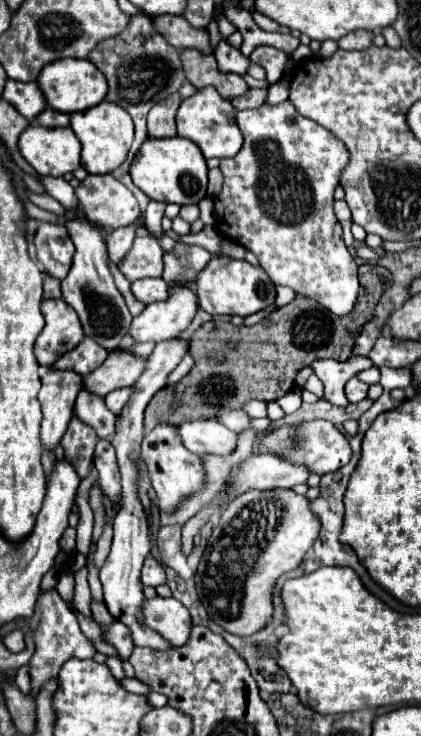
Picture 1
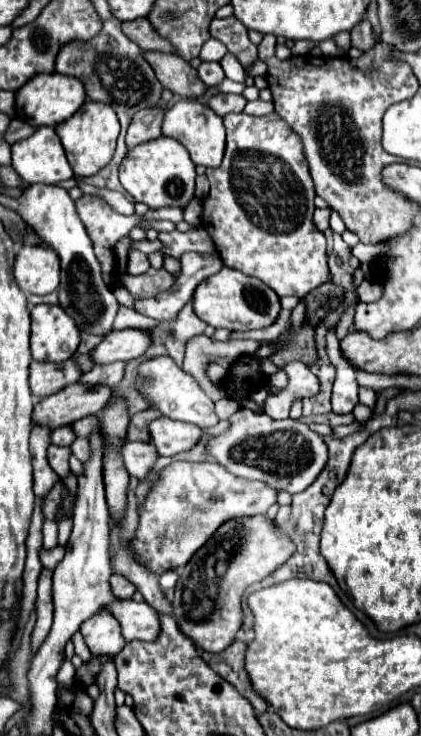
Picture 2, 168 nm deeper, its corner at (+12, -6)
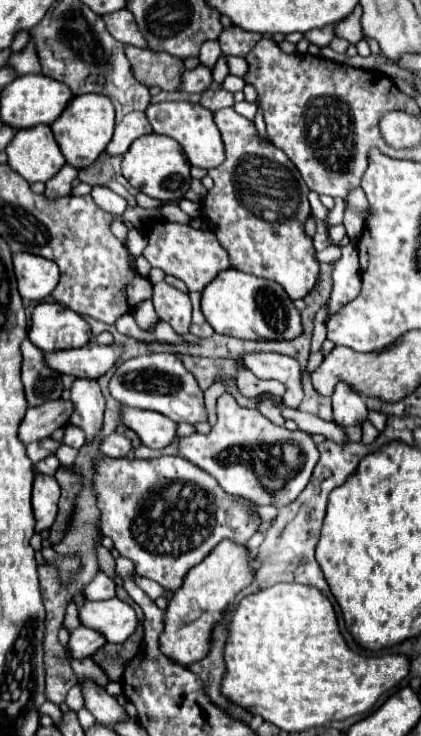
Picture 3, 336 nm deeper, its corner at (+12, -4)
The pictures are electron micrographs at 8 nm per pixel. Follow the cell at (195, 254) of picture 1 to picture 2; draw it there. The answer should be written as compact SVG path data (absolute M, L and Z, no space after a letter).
M150 268L142 276L122 274L122 286L136 298L152 298L152 296L172 288L174 282L176 282L176 278L170 276L166 270L154 270L154 268Z

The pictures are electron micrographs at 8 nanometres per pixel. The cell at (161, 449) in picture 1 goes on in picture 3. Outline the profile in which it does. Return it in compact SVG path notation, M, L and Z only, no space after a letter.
M112 434L102 442L102 452L108 458L126 458L134 450L132 442L122 434Z

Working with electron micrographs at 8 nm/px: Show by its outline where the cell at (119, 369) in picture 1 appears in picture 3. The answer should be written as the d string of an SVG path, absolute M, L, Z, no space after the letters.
M48 400L40 408L28 408L20 424L18 436L24 444L48 438L56 428L64 426L72 416L72 400Z

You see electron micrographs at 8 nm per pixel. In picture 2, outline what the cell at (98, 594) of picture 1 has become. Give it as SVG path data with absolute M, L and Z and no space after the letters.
M50 446L48 448L48 464L62 478L68 476L68 472L70 472L68 456L70 456L70 448L60 448L60 446Z

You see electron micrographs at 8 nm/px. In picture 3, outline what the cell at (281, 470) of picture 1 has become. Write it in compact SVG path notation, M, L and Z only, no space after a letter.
M160 456L154 460L104 458L96 468L94 482L98 492L98 508L102 512L102 534L114 540L114 548L120 556L136 564L138 576L150 578L166 590L180 588L186 572L196 566L220 540L230 538L238 544L246 544L260 526L256 508L246 508L238 498L224 492L212 474L182 456Z

